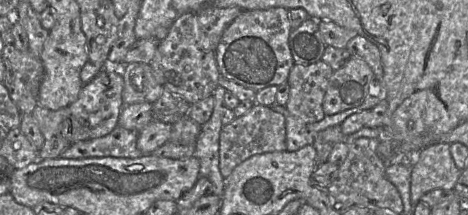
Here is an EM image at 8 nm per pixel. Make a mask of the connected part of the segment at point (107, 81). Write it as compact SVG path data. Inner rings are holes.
M100 71L91 82L83 85L77 100L68 106L69 116L61 124L61 134L70 145L106 136L118 126L124 107L123 89L121 71Z

